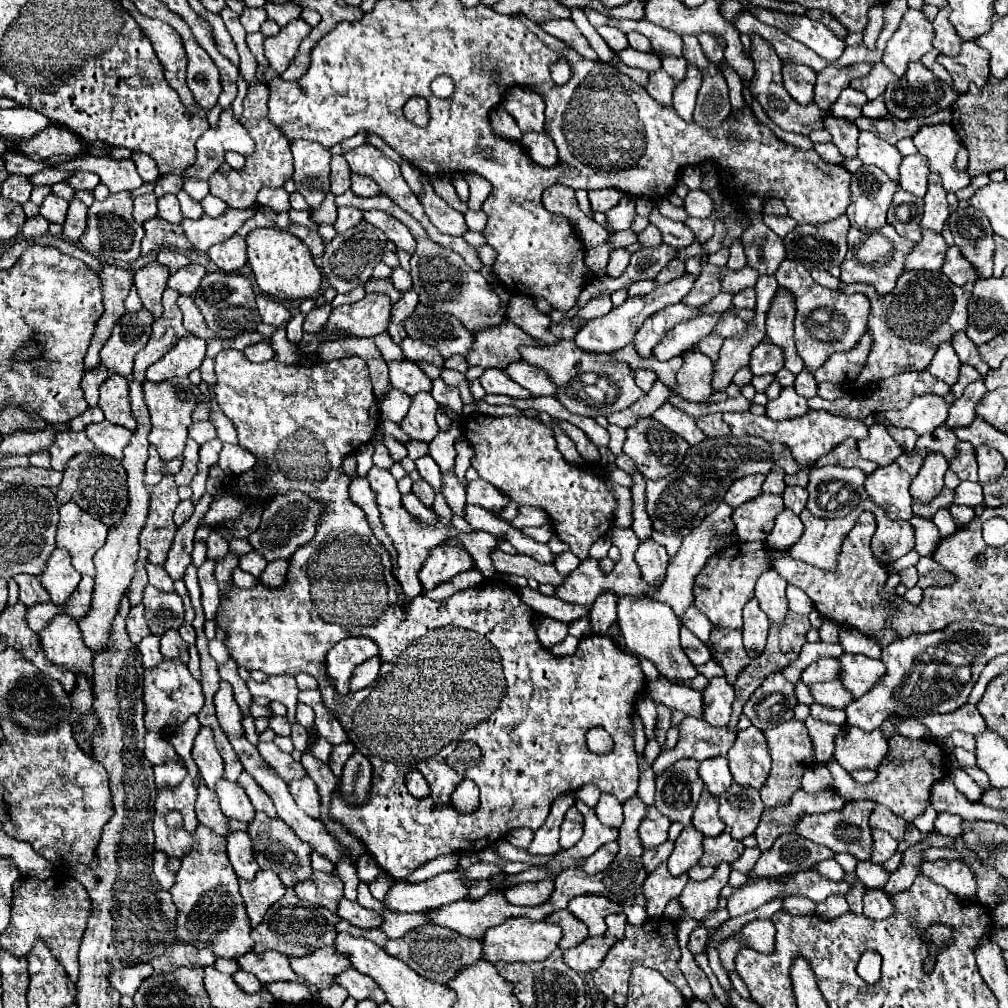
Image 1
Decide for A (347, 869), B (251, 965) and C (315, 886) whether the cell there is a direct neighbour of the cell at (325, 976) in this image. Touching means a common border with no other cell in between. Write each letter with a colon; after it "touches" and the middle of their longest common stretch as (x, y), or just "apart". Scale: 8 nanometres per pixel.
A: apart
B: touches (295, 972)
C: apart

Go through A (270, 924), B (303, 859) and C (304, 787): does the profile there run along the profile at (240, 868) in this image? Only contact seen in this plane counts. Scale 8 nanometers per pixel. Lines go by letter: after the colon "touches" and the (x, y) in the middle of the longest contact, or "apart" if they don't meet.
A: apart
B: touches (253, 849)
C: apart

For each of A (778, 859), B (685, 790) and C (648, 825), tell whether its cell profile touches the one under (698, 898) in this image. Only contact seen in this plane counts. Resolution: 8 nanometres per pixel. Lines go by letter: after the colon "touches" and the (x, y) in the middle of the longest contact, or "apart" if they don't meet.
A: apart
B: apart
C: apart

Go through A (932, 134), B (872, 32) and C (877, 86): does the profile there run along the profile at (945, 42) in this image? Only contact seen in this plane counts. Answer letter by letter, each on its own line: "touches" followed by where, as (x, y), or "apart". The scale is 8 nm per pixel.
A: apart
B: apart
C: apart

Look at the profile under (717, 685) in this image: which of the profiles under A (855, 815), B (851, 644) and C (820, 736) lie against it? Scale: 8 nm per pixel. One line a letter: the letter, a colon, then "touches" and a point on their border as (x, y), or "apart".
A: apart
B: apart
C: apart

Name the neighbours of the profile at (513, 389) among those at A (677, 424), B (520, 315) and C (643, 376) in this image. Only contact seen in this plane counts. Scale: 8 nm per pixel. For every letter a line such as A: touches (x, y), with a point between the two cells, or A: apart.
A: apart
B: apart
C: apart

